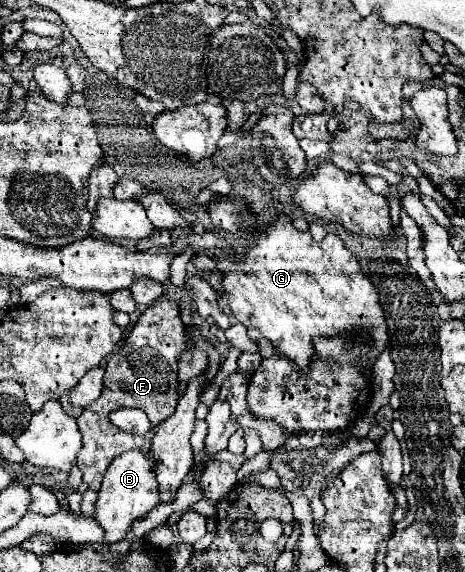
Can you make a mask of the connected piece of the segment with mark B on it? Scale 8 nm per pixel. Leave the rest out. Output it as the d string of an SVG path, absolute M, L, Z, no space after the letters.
M132 449L118 455L110 463L110 467L102 479L102 487L98 491L96 513L94 513L94 519L104 529L102 545L112 545L112 543L122 541L126 537L126 533L132 529L132 523L146 517L158 505L156 479L152 477L152 465L154 465L154 461L148 453L132 451Z

